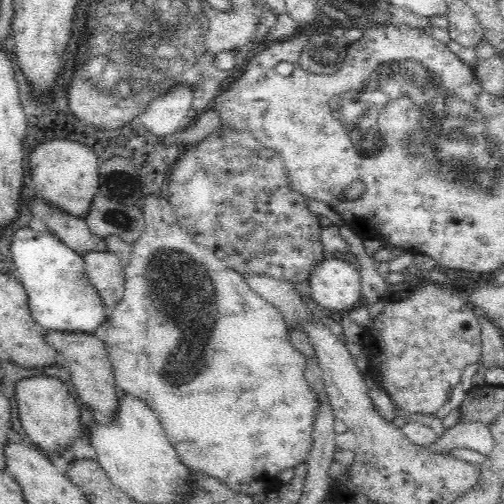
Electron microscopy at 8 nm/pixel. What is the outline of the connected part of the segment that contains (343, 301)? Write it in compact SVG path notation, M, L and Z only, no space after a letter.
M327 258L307 281L310 302L321 311L349 311L361 302L360 273L352 263Z

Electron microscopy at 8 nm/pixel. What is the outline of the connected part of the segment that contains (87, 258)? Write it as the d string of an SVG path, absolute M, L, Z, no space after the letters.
M91 251L83 255L88 281L100 295L102 303L113 309L122 300L126 276L116 254L109 251Z

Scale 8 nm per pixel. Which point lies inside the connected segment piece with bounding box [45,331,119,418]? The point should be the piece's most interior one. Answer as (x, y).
(85, 356)

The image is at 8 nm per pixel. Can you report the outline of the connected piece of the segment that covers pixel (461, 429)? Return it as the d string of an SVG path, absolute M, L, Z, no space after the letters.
M458 422L426 447L430 452L436 453L453 448L470 448L485 457L492 452L494 445L488 425L483 422Z

